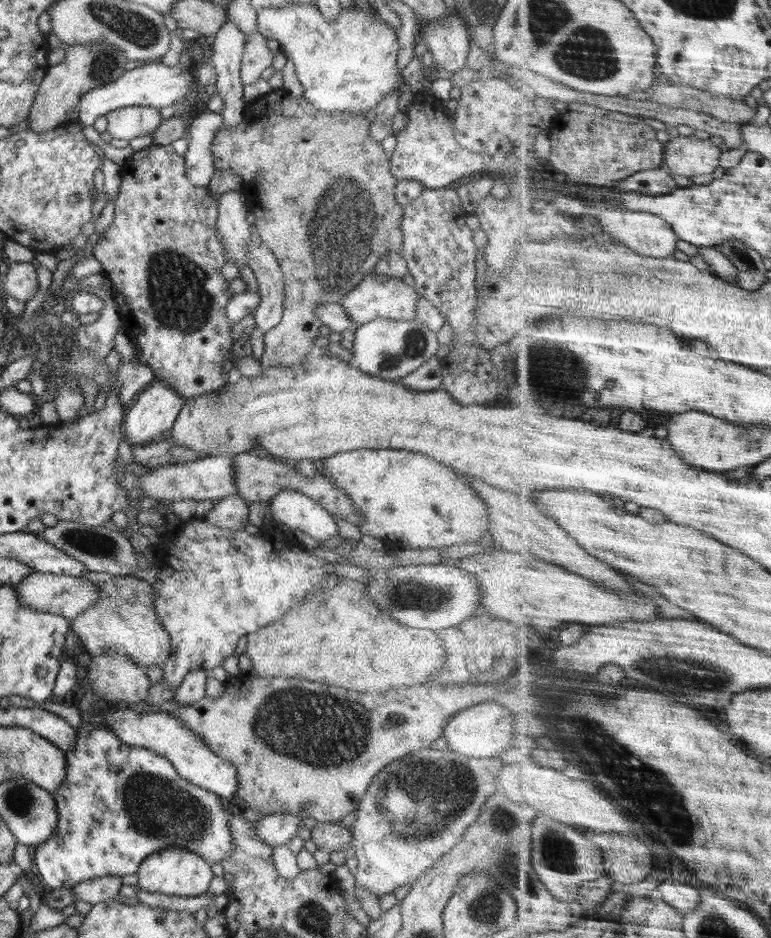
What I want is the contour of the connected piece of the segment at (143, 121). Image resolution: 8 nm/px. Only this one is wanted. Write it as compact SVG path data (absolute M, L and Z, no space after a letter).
M149 106L122 107L108 112L107 131L119 140L132 140L144 135L152 135L164 121L159 109Z

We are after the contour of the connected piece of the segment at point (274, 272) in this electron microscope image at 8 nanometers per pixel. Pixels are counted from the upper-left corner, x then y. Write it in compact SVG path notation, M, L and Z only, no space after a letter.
M257 239L249 246L249 267L256 276L260 305L254 311L256 329L266 333L275 328L284 314L284 279L274 253Z

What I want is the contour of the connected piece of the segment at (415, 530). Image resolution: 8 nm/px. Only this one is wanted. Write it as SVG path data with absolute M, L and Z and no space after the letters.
M356 449L346 452L339 452L338 454L333 454L328 458L324 459L322 464L323 473L338 487L343 488L345 494L348 498L352 500L353 505L361 512L363 516L363 521L359 526L362 535L370 535L381 538L384 542L388 544L403 544L403 548L439 548L439 547L449 547L451 545L461 545L466 544L466 542L476 542L478 538L482 538L486 534L488 528L488 509L487 504L479 497L479 494L467 484L472 477L468 475L459 474L454 468L446 464L442 464L438 460L434 460L429 456L424 456L418 452L410 452L400 449Z

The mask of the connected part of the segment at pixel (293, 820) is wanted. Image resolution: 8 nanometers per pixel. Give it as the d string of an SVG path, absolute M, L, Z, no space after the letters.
M288 814L264 815L255 824L256 833L262 842L270 847L283 846L298 835L298 826L303 825L302 817Z

